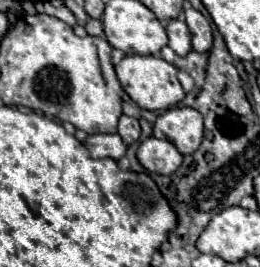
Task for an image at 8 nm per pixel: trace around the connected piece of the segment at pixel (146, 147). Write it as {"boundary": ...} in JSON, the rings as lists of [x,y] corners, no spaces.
{"boundary":[[[156,137],[144,139],[138,147],[136,157],[142,167],[158,175],[172,175],[182,163],[182,155],[172,143],[156,139]]]}

